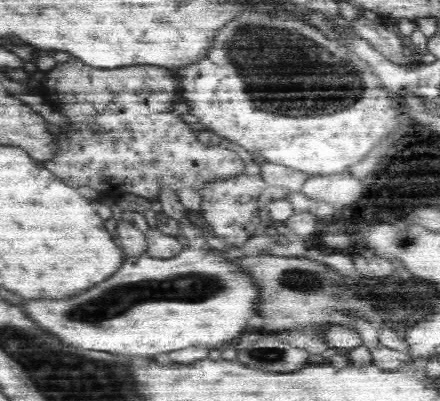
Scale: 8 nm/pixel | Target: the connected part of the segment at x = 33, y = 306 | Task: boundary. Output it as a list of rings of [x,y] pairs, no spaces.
[[[160,184],[156,199],[162,205],[162,212],[180,223],[188,240],[188,245],[179,256],[170,259],[154,259],[145,253],[125,256],[120,268],[112,276],[90,286],[84,292],[64,298],[20,298],[18,306],[24,310],[26,318],[66,346],[130,356],[152,356],[158,352],[170,352],[198,344],[214,348],[238,334],[240,328],[250,330],[250,326],[244,326],[244,322],[254,322],[250,316],[255,312],[255,288],[231,264],[226,264],[223,257],[209,252],[211,248],[202,237],[201,225],[192,220],[173,190],[166,184]]]

